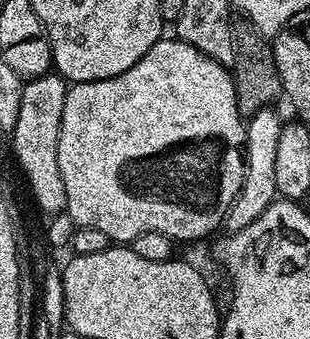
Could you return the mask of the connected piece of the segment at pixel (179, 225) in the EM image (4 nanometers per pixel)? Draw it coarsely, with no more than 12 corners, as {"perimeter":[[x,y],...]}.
{"perimeter":[[177,37],[73,84],[65,214],[202,239],[246,172],[233,74]]}

